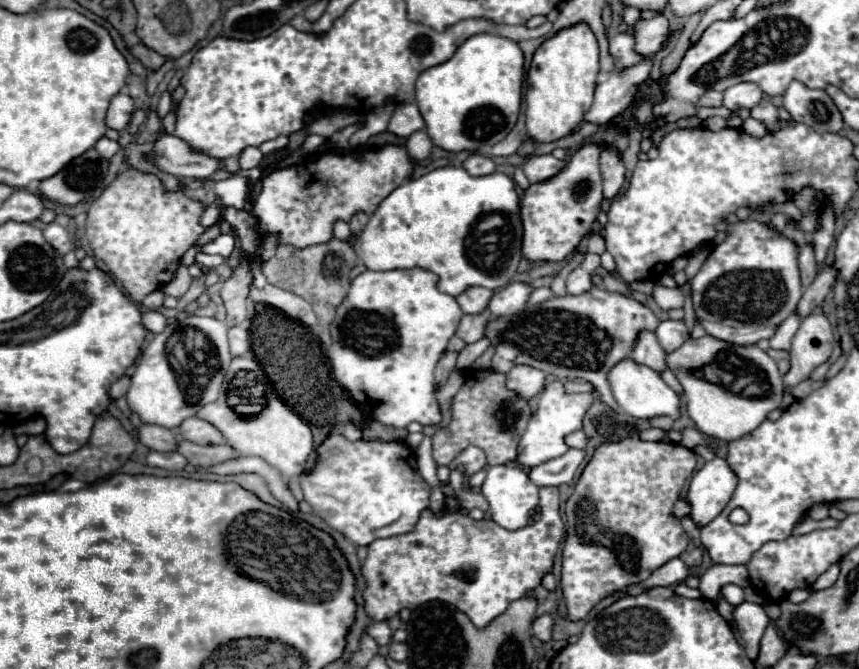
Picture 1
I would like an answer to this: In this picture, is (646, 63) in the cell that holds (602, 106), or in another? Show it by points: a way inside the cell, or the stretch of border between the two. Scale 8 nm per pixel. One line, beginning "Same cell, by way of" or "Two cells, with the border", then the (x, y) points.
Same cell, by way of (610, 95), (618, 91)

